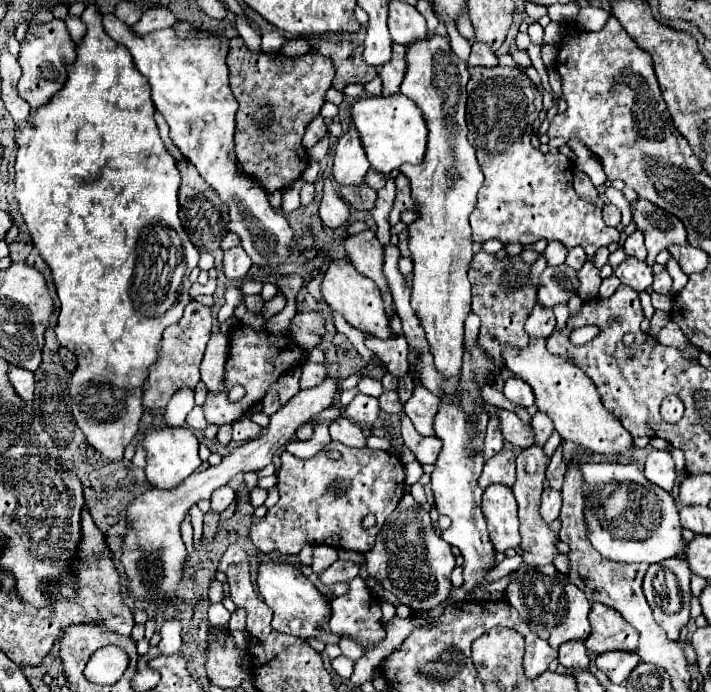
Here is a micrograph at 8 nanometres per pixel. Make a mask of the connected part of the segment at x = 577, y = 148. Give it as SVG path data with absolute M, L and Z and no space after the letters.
M570 139L568 141L568 147L574 151L576 155L576 167L584 173L588 173L588 177L592 179L594 185L602 185L606 183L606 173L602 169L602 163L600 159L580 141L580 139Z

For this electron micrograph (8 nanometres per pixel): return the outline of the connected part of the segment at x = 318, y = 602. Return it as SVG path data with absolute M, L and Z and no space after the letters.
M266 561L260 565L258 571L258 589L262 593L264 603L272 609L274 619L272 627L286 635L296 635L302 639L316 637L326 643L338 643L340 637L330 631L330 599L322 595L308 577L296 569L296 565L290 565L286 561Z

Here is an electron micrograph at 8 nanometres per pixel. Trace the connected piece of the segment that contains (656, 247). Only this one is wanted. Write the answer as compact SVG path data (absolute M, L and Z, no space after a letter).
M638 199L632 205L632 221L636 223L636 229L644 233L650 261L654 261L654 257L666 249L666 245L686 243L686 229L682 221L646 199Z

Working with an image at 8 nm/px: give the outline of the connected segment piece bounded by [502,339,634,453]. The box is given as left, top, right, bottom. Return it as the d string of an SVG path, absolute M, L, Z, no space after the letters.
M530 339L524 349L502 345L502 357L506 369L512 371L516 377L522 377L532 387L536 407L552 419L554 429L562 439L572 441L582 449L594 453L624 453L634 447L632 435L618 423L612 413L606 413L606 409L602 409L602 403L598 401L598 391L594 389L590 377L586 377L582 369L570 365L566 359L552 355L546 349L546 339Z

